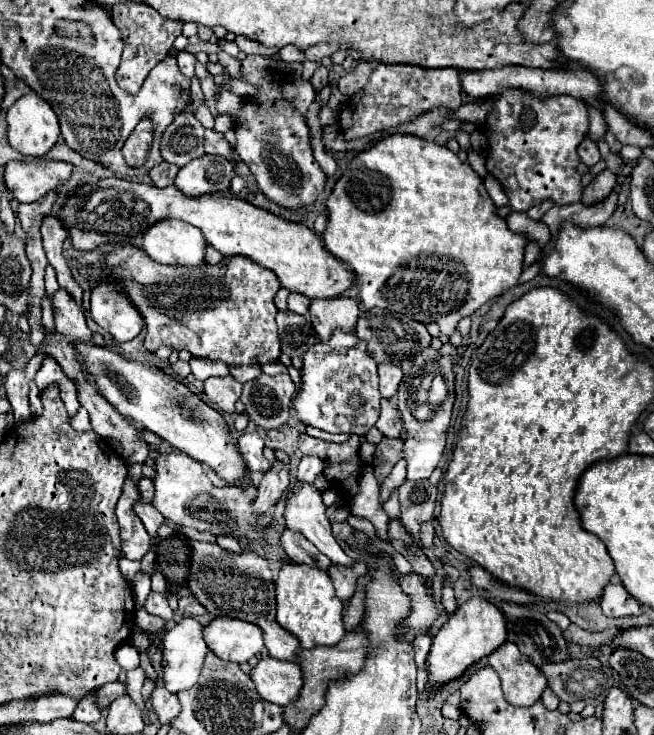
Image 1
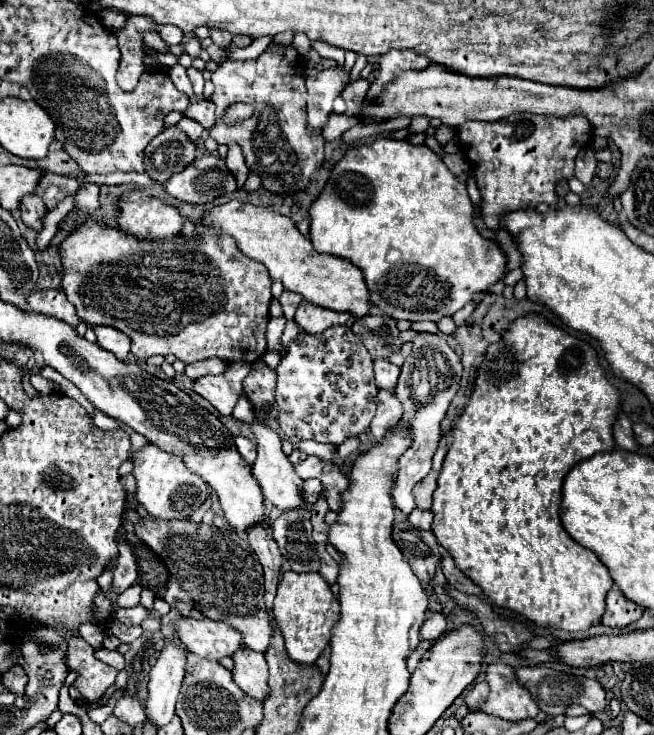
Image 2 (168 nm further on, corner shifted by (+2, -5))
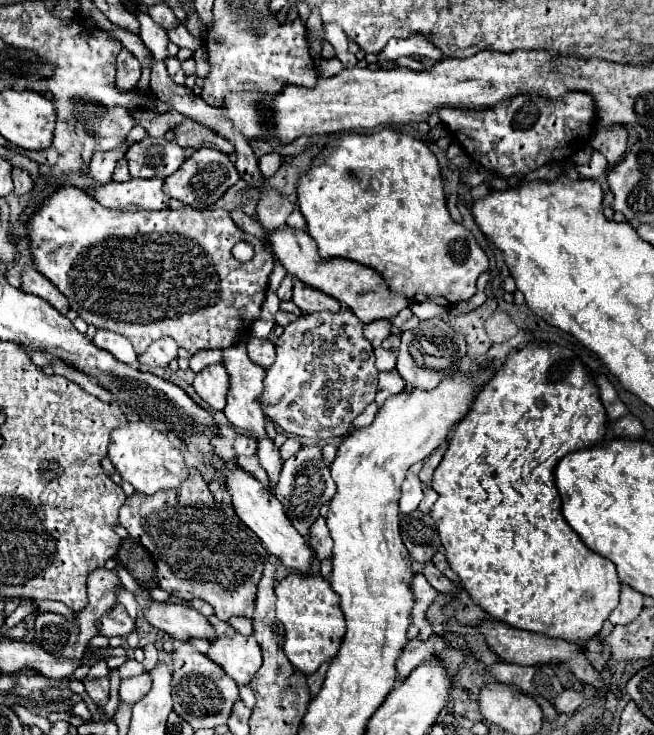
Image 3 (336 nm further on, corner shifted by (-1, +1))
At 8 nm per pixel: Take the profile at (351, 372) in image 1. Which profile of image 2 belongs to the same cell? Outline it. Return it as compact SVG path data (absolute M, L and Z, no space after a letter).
M333 325L315 335L299 333L297 339L289 343L281 363L277 365L277 421L281 431L291 439L313 439L317 443L341 445L347 437L361 435L375 415L375 395L377 385L373 381L373 359L349 325Z

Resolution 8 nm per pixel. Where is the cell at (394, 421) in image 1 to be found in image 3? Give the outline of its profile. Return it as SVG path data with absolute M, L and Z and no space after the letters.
M396 371L380 373L378 393L376 393L378 407L382 407L386 403L386 399L390 399L392 395L398 395L400 391L404 391L404 387L406 387L406 383L404 383L404 379L400 379L400 375L396 375Z

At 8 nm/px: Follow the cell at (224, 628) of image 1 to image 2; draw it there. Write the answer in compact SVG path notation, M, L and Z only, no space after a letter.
M177 619L175 631L179 643L205 659L219 661L223 657L231 657L241 647L241 633L229 627L227 623L213 621L213 619Z

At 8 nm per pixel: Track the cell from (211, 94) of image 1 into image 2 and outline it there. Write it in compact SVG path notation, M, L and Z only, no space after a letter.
M187 67L187 75L189 75L189 79L191 79L191 85L193 85L193 91L195 91L195 95L197 97L201 97L203 95L203 75L201 75L201 71L199 69L195 69L195 67Z

